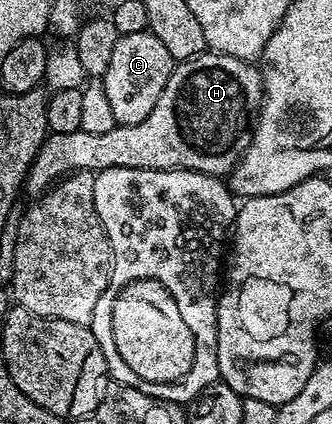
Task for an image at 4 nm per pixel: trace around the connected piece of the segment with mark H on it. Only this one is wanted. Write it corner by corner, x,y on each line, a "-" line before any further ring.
204,53
196,59
184,59
172,70
165,89
161,89
161,97
157,97
157,105
153,105
153,113
149,113
145,121
137,121
137,125
124,127
116,125
109,129
109,133
85,133
79,130
77,133
48,134
27,171
26,194
31,194
31,197
43,195
59,180
75,171
98,173
114,167
200,171
216,177
230,176
231,170
251,144
253,120
262,106
263,77
254,62
218,53

